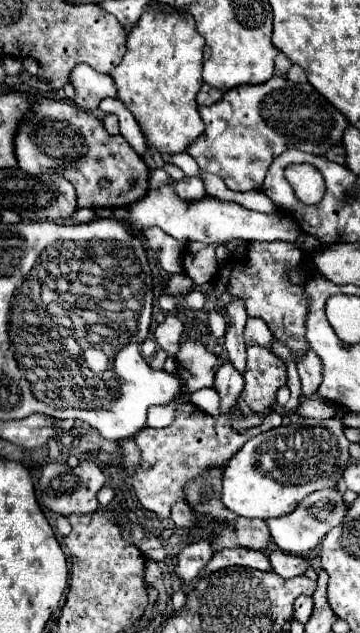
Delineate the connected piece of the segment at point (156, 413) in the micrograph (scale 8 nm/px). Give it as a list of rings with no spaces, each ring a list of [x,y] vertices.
[[[183,395],[181,401],[175,401],[175,403],[167,405],[167,407],[149,407],[149,411],[147,411],[147,425],[149,427],[155,427],[155,429],[161,429],[161,427],[171,425],[171,421],[175,419],[177,405],[179,403],[185,403],[185,401],[189,401],[187,395]]]

